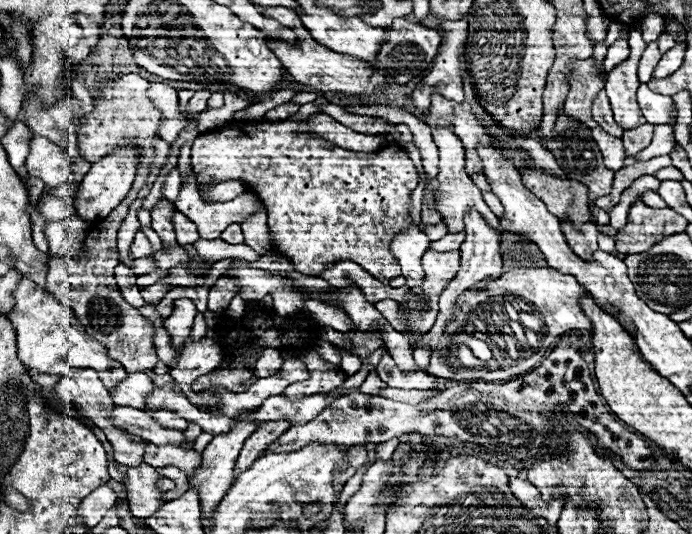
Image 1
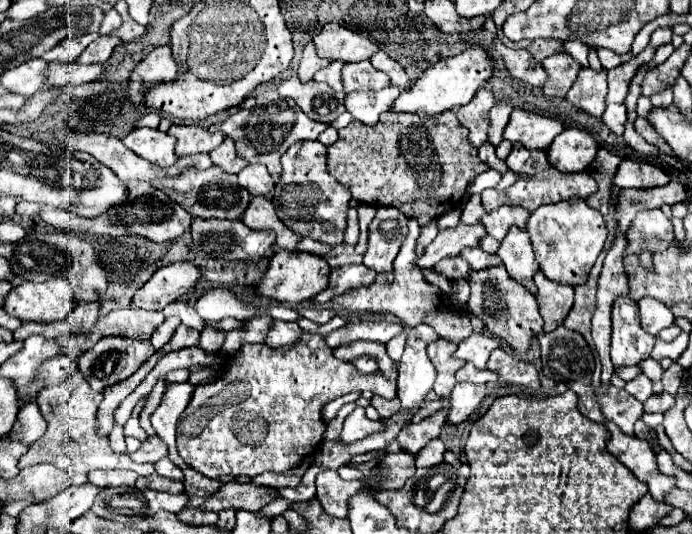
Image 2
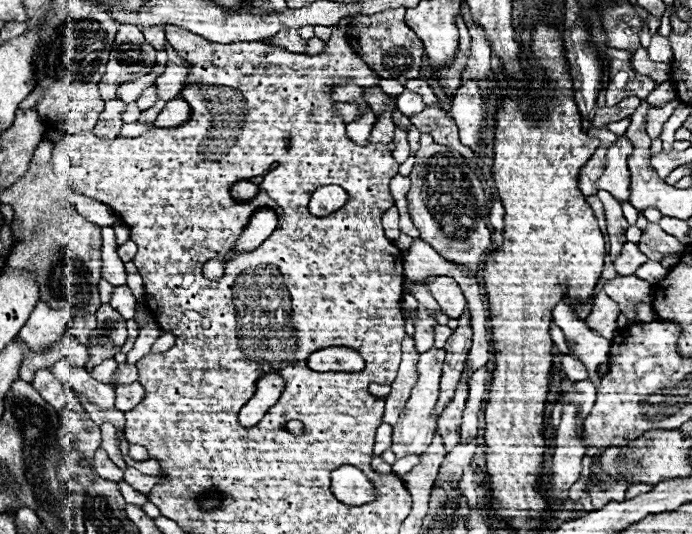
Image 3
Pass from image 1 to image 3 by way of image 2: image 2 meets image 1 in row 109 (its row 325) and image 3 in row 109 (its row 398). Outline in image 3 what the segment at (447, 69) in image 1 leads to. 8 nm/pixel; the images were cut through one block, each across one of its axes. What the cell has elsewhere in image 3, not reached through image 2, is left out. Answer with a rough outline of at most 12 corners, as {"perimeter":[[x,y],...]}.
{"perimeter":[[410,90],[396,96],[404,116],[414,116],[426,106],[422,98]]}

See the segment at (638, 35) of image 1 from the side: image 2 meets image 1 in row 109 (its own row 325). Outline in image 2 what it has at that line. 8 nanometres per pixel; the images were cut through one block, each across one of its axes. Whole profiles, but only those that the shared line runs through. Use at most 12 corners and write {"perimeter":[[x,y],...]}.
{"perimeter":[[626,296],[612,308],[612,362],[636,366],[656,338]]}

